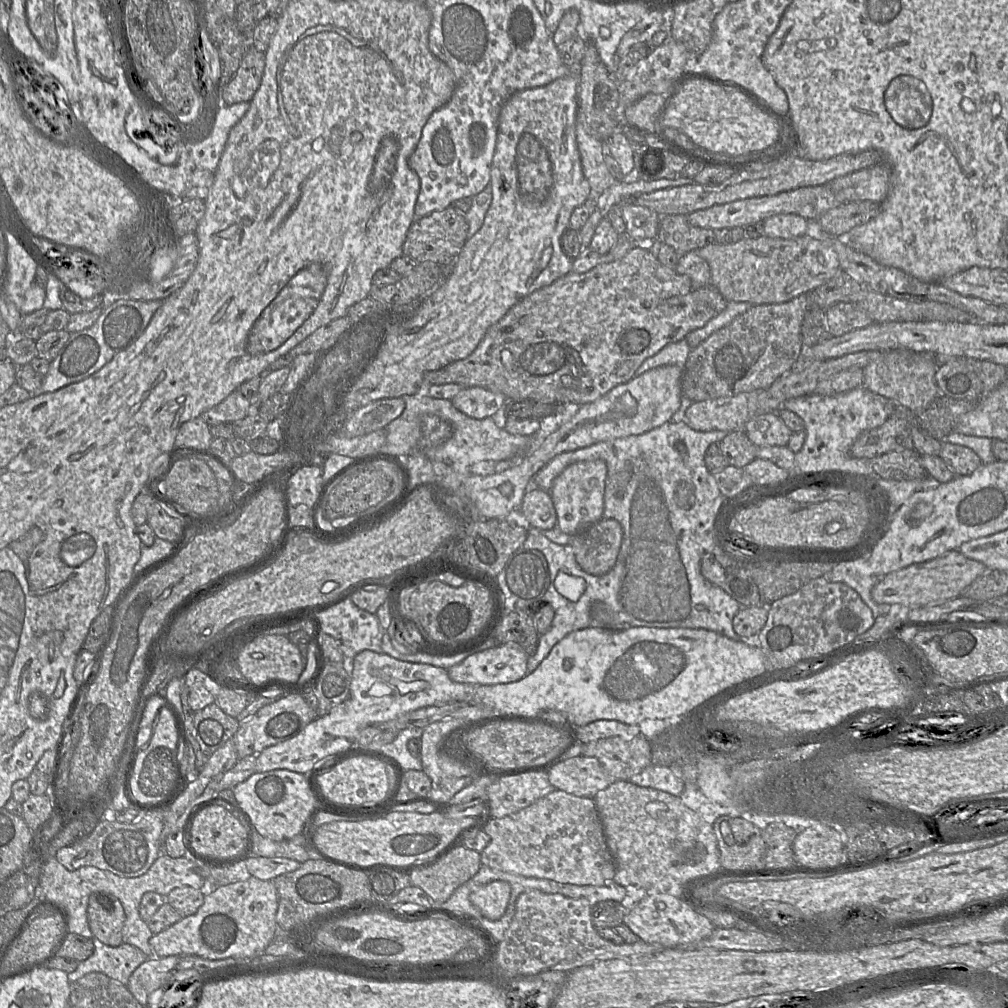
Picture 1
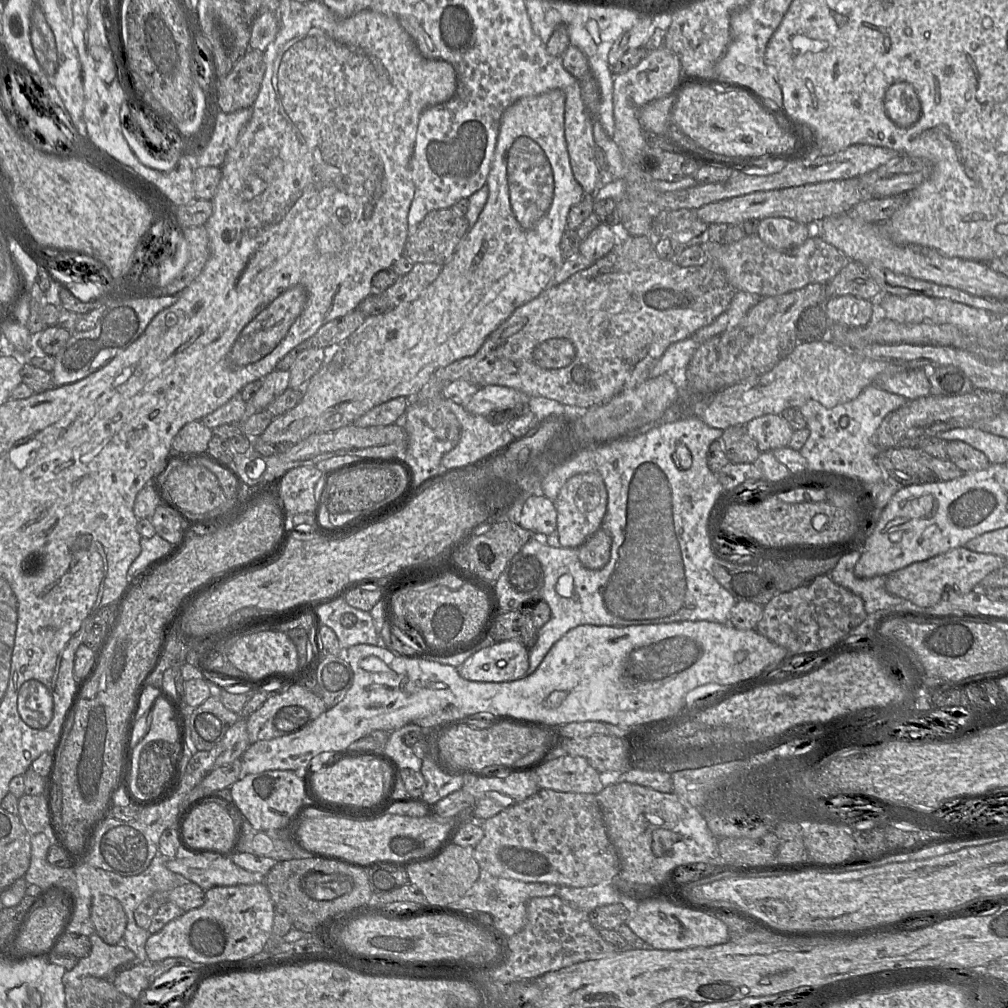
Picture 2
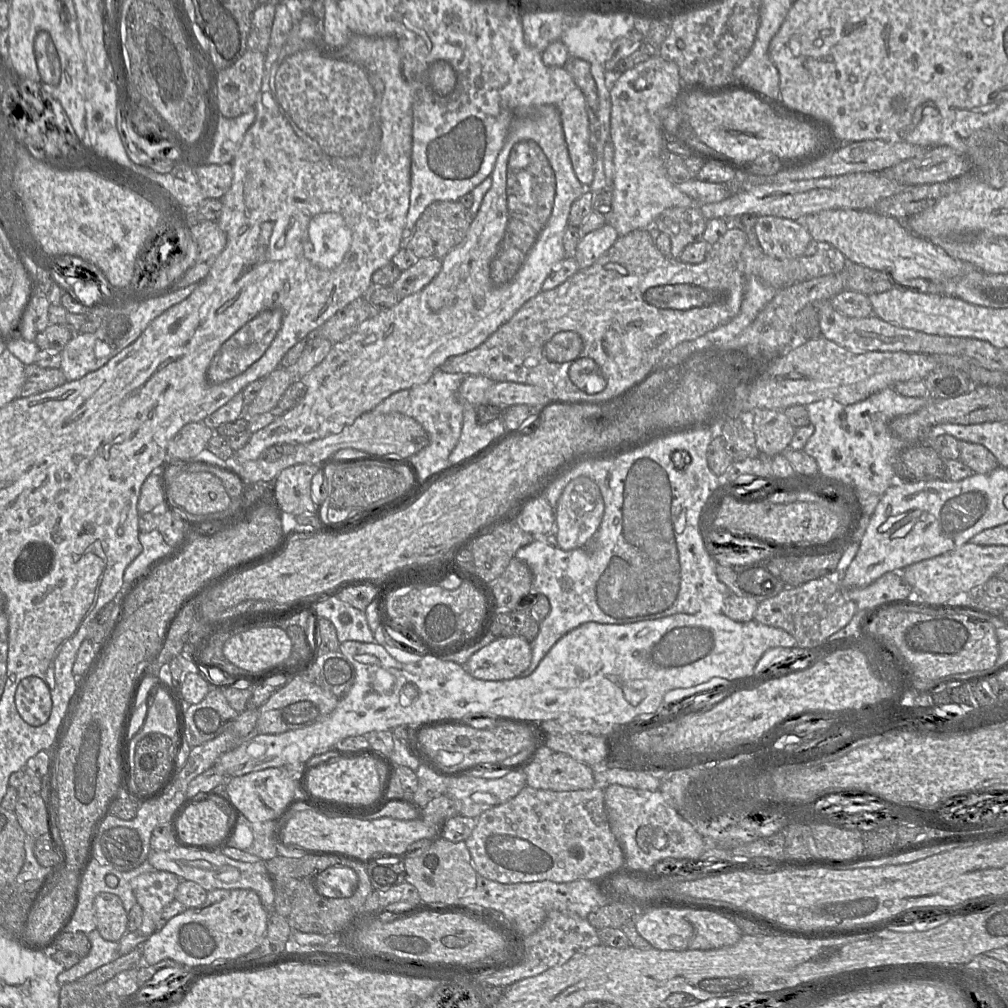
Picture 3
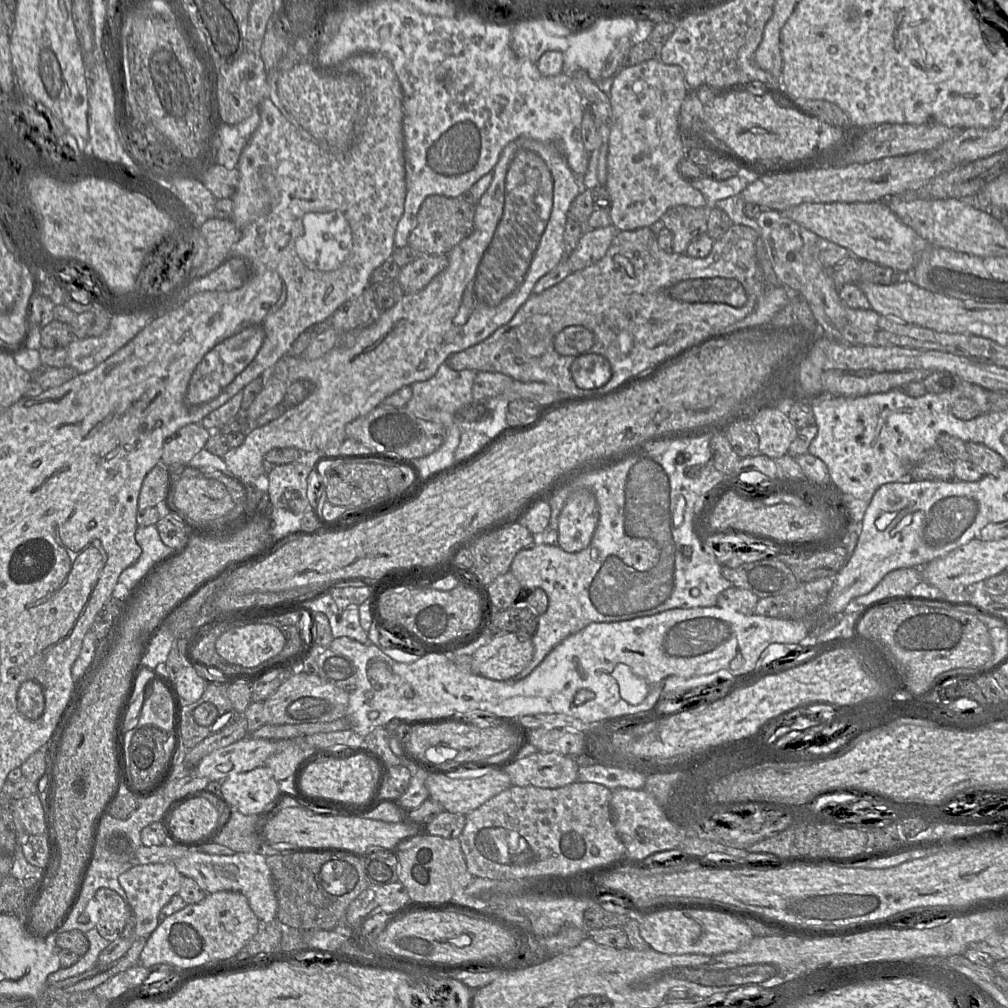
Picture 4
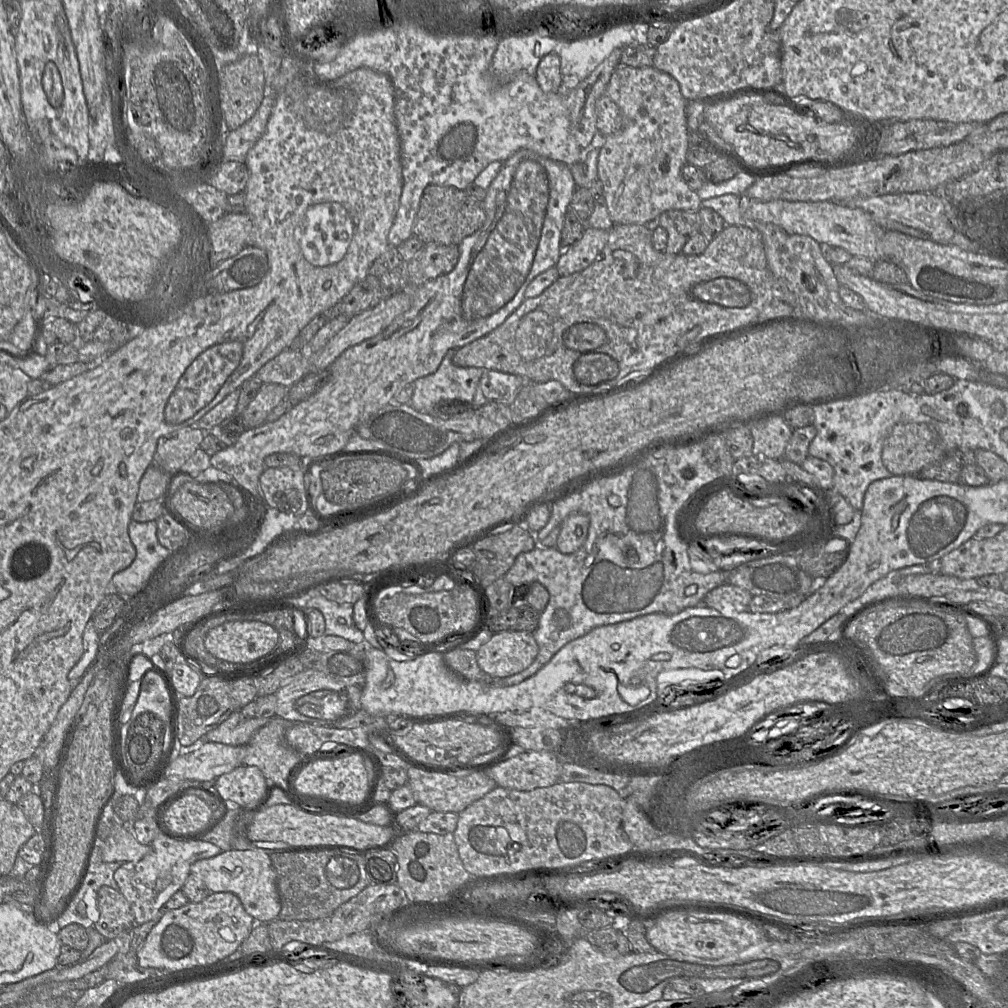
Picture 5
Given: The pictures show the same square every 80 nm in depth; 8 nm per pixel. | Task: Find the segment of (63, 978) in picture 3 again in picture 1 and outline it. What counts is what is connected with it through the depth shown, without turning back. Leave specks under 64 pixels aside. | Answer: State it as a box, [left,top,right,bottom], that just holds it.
[68,935,148,985]

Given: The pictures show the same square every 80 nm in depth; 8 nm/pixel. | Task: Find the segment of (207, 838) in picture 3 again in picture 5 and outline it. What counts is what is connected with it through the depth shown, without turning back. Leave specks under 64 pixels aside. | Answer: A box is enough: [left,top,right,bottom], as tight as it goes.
[164,794,213,835]

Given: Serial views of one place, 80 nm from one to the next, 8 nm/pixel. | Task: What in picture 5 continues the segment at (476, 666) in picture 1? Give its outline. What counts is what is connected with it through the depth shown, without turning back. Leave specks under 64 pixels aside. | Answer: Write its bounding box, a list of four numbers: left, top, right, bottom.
[477,630,538,678]

